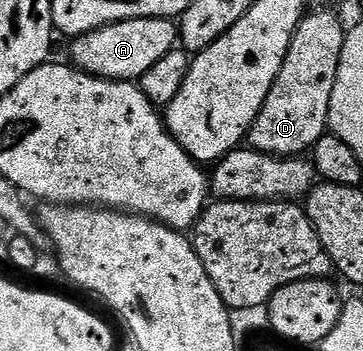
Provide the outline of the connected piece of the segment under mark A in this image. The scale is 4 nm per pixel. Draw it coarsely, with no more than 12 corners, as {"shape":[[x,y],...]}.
{"shape":[[133,18],[76,36],[70,63],[138,81],[177,47],[168,18]]}

